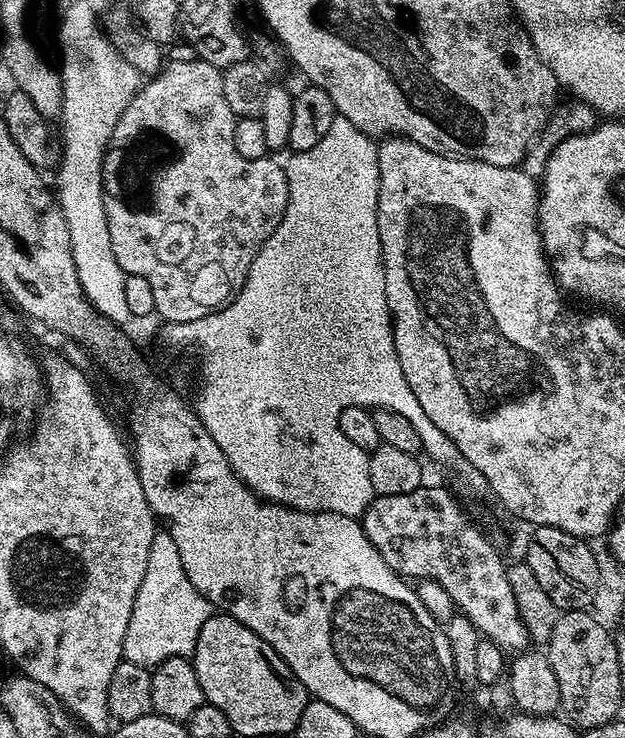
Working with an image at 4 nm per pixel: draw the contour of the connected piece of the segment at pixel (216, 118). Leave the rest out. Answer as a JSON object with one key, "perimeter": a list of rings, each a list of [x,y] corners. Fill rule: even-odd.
{"perimeter":[[[199,58],[192,60],[172,60],[163,65],[155,76],[151,77],[133,96],[126,110],[118,118],[108,147],[104,154],[104,209],[106,210],[106,226],[110,226],[110,246],[114,246],[114,258],[118,258],[118,266],[130,276],[146,278],[150,291],[154,293],[155,315],[161,316],[168,324],[185,324],[194,322],[194,318],[206,318],[206,314],[225,308],[240,292],[246,282],[246,274],[254,262],[256,253],[260,251],[270,234],[278,230],[288,205],[288,174],[283,163],[273,158],[251,160],[238,154],[236,145],[236,122],[238,117],[226,103],[226,94],[222,94],[222,71],[210,62]]]}

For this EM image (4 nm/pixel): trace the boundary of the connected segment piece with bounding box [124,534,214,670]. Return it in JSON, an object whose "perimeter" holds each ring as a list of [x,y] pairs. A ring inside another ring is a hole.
{"perimeter":[[[157,534],[154,542],[150,542],[146,574],[142,577],[142,586],[138,586],[134,610],[130,610],[130,626],[126,626],[124,639],[124,659],[152,670],[157,664],[166,662],[166,658],[191,657],[196,649],[198,634],[202,634],[202,626],[206,626],[213,615],[210,601],[186,576],[182,558],[178,558],[178,546],[174,546],[172,539]]]}

